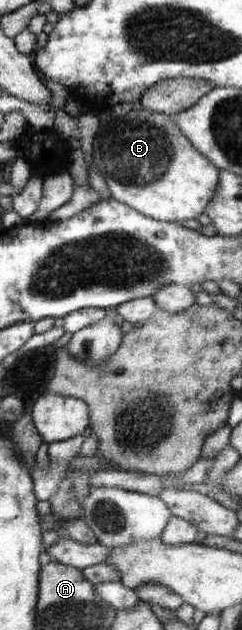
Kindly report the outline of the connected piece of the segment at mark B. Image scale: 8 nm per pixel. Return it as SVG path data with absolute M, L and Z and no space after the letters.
M142 109L141 111L131 110L123 117L114 117L109 123L107 123L107 125L99 125L93 139L93 153L94 163L98 166L100 173L106 180L110 198L134 208L137 212L140 212L153 220L175 223L181 226L183 224L183 220L203 218L203 213L206 212L207 205L211 202L216 188L218 187L220 168L211 164L211 161L207 160L207 157L200 154L191 145L191 141L182 133L182 130L175 124L175 121L170 115L161 114L159 112L151 112L147 109Z

